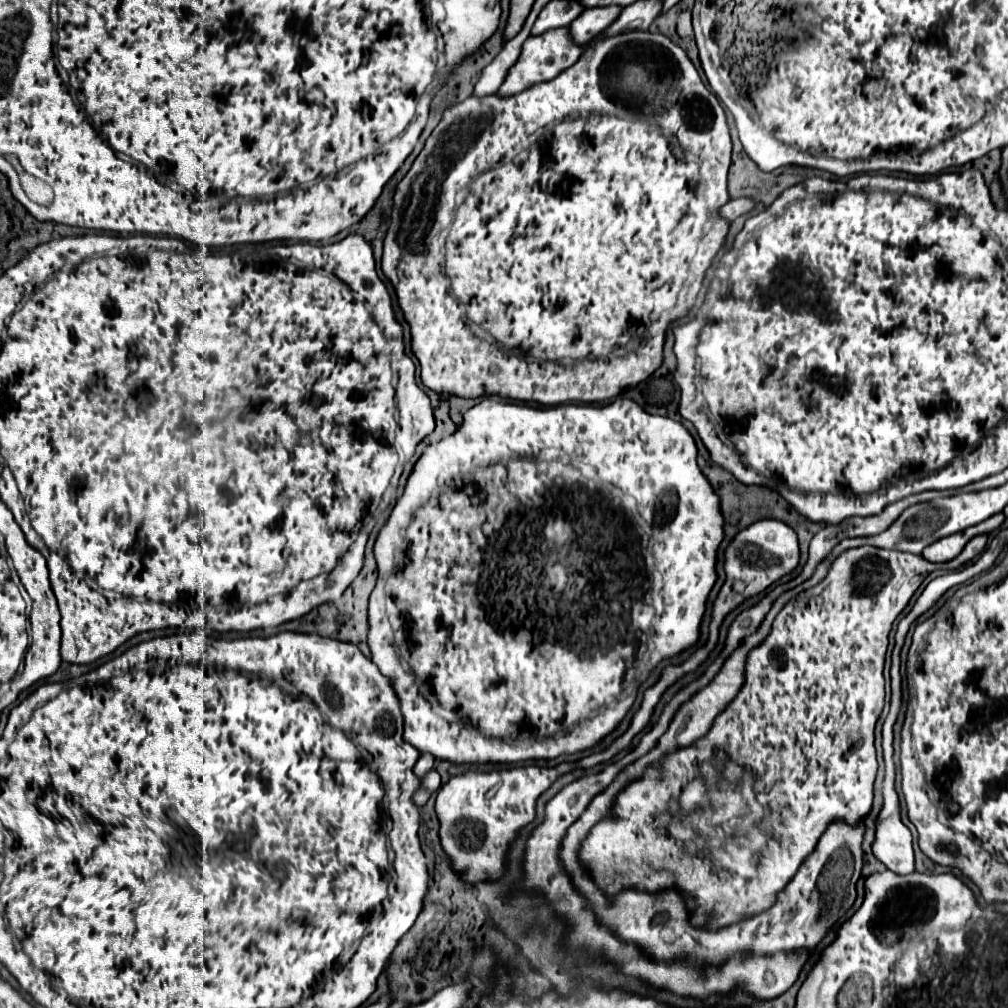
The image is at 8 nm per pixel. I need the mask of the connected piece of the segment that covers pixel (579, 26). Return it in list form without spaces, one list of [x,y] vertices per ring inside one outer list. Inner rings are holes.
[[[610,5],[610,7],[594,7],[594,9],[584,9],[572,23],[570,23],[570,37],[574,43],[582,45],[588,43],[596,33],[600,35],[618,15],[622,7]]]

